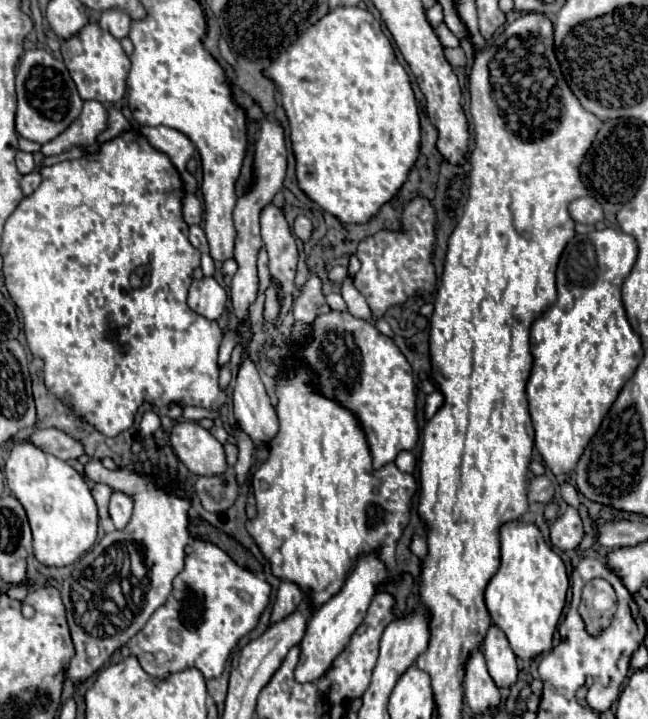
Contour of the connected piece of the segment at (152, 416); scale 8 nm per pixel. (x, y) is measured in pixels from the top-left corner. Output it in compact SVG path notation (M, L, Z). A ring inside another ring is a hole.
M154 411L144 413L144 417L142 417L142 421L140 421L140 435L142 435L142 437L148 437L148 435L152 435L158 427L160 427L160 417L158 417Z

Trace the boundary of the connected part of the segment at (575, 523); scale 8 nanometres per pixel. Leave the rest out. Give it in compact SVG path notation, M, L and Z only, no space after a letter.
M568 505L566 513L556 519L556 523L550 527L550 541L554 547L568 551L576 549L584 537L584 527L578 511Z

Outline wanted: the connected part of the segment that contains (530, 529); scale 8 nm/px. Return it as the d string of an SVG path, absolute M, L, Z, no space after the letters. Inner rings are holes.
M504 523L500 527L500 543L502 563L486 587L486 607L494 625L506 633L516 657L532 659L552 649L552 637L566 605L566 591L570 585L566 565L546 543L536 523Z

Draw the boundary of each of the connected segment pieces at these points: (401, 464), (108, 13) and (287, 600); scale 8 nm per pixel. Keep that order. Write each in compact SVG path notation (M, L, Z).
M408 451L400 453L398 459L396 459L396 467L402 469L404 473L414 473L414 469L416 469L416 459L414 459L414 455L408 453Z
M106 9L102 15L100 15L100 21L98 25L106 31L110 31L116 39L122 39L130 33L130 15L122 9Z
M282 581L280 587L278 587L278 595L276 595L276 601L274 601L274 611L272 611L272 623L284 619L286 615L290 615L292 611L296 611L298 603L302 601L304 593L302 589L292 583L292 581Z

